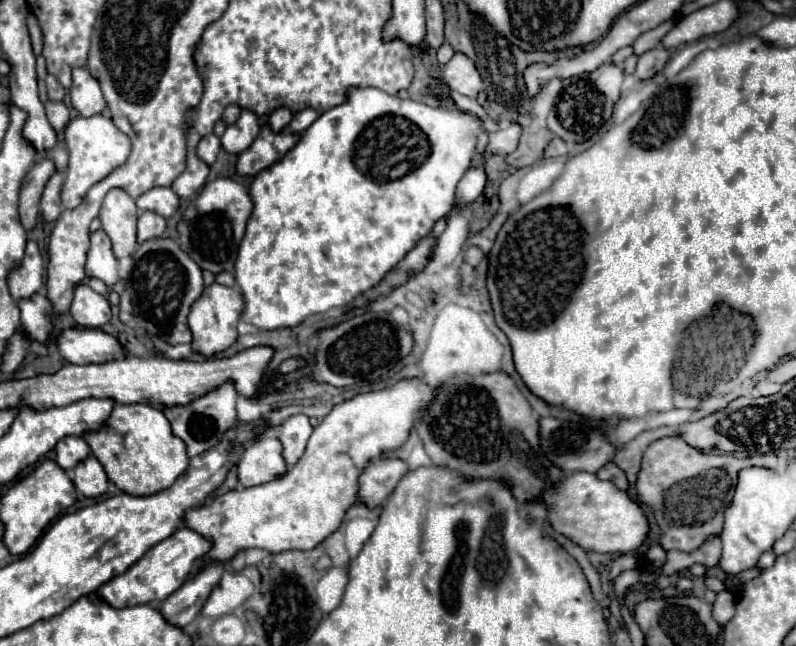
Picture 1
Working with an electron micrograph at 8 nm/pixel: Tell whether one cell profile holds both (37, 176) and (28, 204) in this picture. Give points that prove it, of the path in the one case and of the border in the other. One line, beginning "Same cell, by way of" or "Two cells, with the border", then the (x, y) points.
Same cell, by way of (37, 190)

